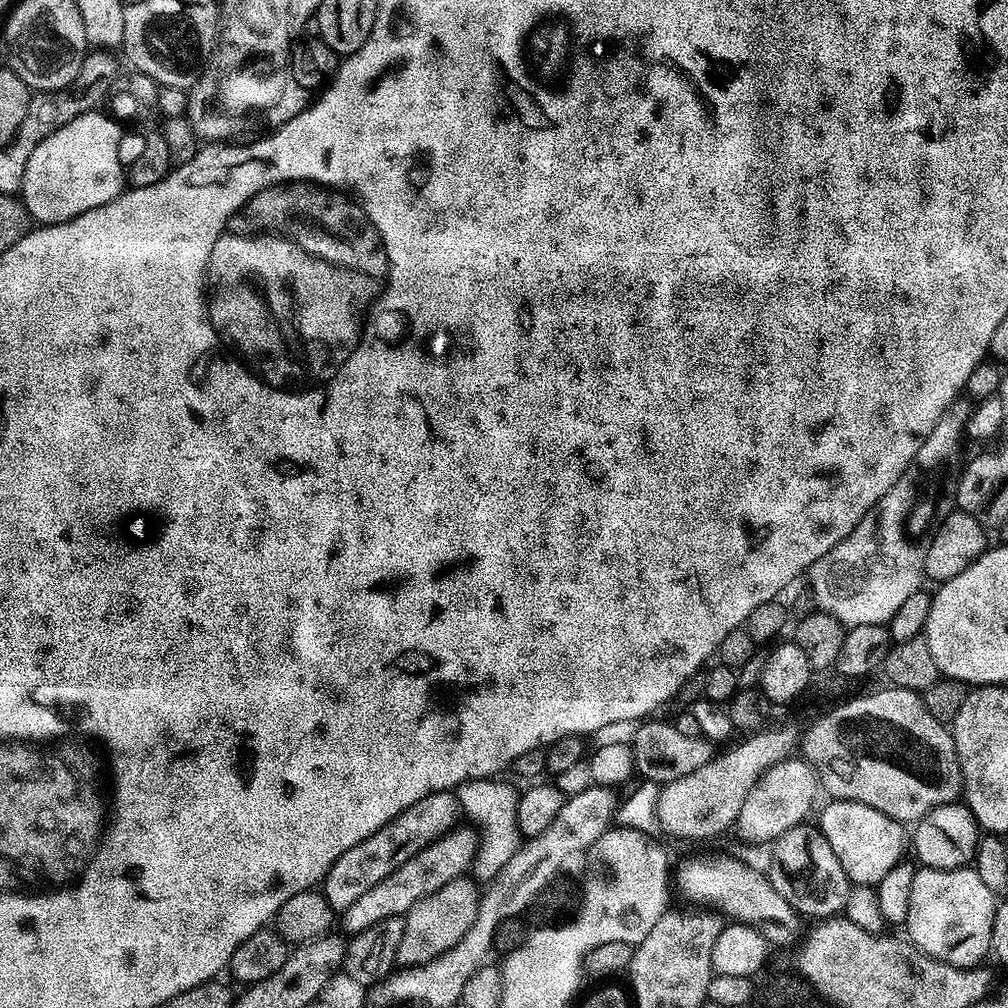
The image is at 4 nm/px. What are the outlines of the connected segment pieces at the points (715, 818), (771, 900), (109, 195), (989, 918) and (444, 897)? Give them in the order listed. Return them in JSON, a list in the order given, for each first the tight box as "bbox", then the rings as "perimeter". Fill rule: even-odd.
[{"bbox":[657,728,798,840],"perimeter":[[[771,728],[745,735],[741,744],[736,744],[725,752],[723,749],[713,760],[706,762],[702,770],[694,770],[694,774],[686,774],[686,778],[674,778],[674,782],[663,785],[657,800],[657,818],[661,833],[664,836],[677,836],[680,840],[712,840],[715,836],[722,835],[727,828],[729,831],[742,810],[742,802],[746,802],[750,790],[754,790],[759,782],[760,775],[778,762],[789,759],[795,753],[792,752],[795,748],[797,751],[798,732],[792,728]]]},{"bbox":[674,856,801,945],"perimeter":[[[692,856],[682,861],[674,868],[674,888],[692,903],[689,905],[715,910],[729,921],[757,928],[764,933],[769,945],[794,944],[801,935],[800,913],[774,890],[763,871],[751,868],[736,856]]]},{"bbox":[19,110,126,225],"perimeter":[[[100,110],[83,112],[74,122],[66,122],[50,138],[38,142],[34,154],[30,154],[30,162],[26,162],[26,170],[22,178],[19,195],[26,210],[37,225],[61,224],[70,222],[70,218],[78,218],[78,214],[86,214],[86,210],[94,210],[98,206],[106,206],[115,196],[120,195],[126,184],[126,168],[120,165],[120,128]]]},{"bbox":[906,867,998,968],"perimeter":[[[917,867],[914,874],[914,886],[910,886],[910,910],[906,925],[907,939],[915,944],[921,952],[950,966],[971,968],[979,965],[985,955],[989,955],[992,943],[990,930],[994,926],[994,910],[998,898],[978,878],[975,867],[938,870],[937,868]]]},{"bbox":[396,875,481,968],"perimeter":[[[471,875],[459,876],[454,882],[446,882],[442,890],[434,890],[434,894],[426,894],[404,915],[402,942],[398,946],[396,962],[400,968],[413,968],[419,964],[430,962],[446,950],[458,946],[462,942],[462,934],[470,930],[474,918],[478,914],[481,889]],[[477,888],[477,889],[476,889]]]}]

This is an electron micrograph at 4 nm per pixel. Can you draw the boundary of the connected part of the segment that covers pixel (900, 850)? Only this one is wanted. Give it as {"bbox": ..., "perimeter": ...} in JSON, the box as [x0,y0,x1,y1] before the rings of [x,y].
{"bbox":[818,799,906,886],"perimeter":[[[833,799],[820,812],[818,827],[826,838],[828,848],[834,850],[842,870],[846,870],[852,884],[875,886],[905,859],[906,828],[900,821],[874,810],[874,806],[859,804],[853,800]]]}

